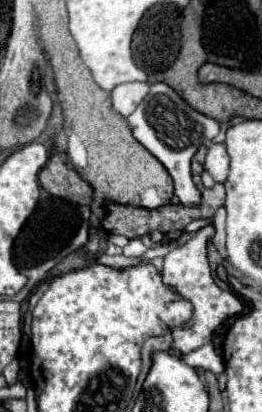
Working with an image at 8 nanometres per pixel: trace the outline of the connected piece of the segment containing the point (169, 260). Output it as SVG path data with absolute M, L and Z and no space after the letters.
M206 225L202 227L198 233L194 233L184 245L174 247L166 257L164 257L164 269L162 269L162 279L168 287L172 287L172 291L176 291L176 295L180 295L182 299L190 301L194 305L194 313L192 319L186 323L186 327L174 327L172 329L172 337L174 337L174 349L178 349L180 353L190 353L202 345L206 345L214 331L216 331L223 323L232 317L242 313L244 305L242 301L234 295L234 293L226 293L222 291L210 273L210 265L206 259L206 243L208 239L212 239L214 235L214 225Z

